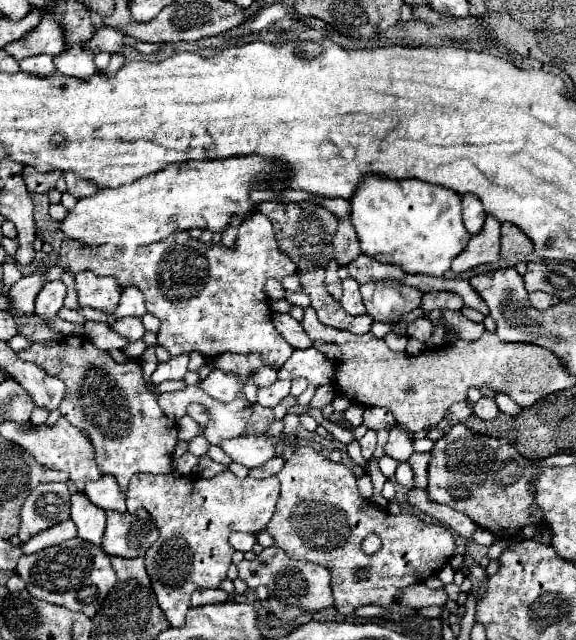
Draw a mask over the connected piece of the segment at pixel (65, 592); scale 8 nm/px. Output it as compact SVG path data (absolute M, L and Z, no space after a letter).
M77 537L33 555L21 555L17 571L35 599L43 599L71 611L83 611L87 617L97 613L99 601L103 601L115 585L115 573L111 569L109 555L103 549Z

